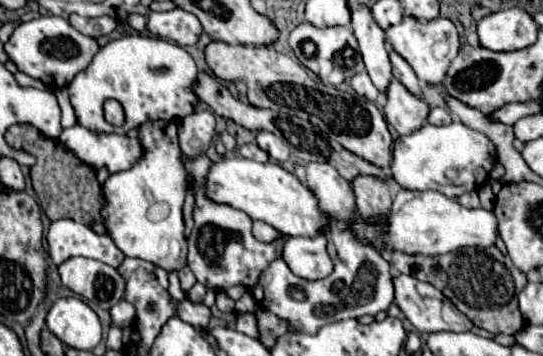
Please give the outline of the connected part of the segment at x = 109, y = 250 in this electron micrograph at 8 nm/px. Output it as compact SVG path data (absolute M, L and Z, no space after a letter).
M56 220L48 230L48 252L52 262L58 266L72 256L86 256L106 262L114 268L124 260L124 254L116 248L114 240L104 234L96 234L92 228L74 220Z

